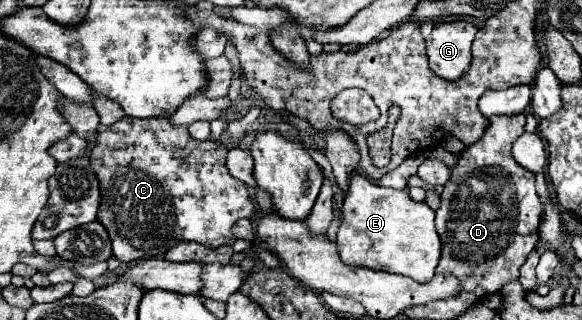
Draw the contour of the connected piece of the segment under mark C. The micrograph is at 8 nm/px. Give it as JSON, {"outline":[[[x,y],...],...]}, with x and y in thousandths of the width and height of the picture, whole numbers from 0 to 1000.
{"outline":[[[213,363],[192,394],[175,394],[155,469],[155,513],[172,563],[175,600],[168,688],[189,731],[196,800],[216,825],[241,806],[282,806],[282,788],[306,756],[340,756],[357,775],[402,763],[399,706],[412,681],[436,688],[443,669],[443,644],[430,619],[423,575],[412,575],[412,563],[392,544],[385,456],[361,438],[330,438],[323,400],[296,394],[292,363],[247,375]]]}

